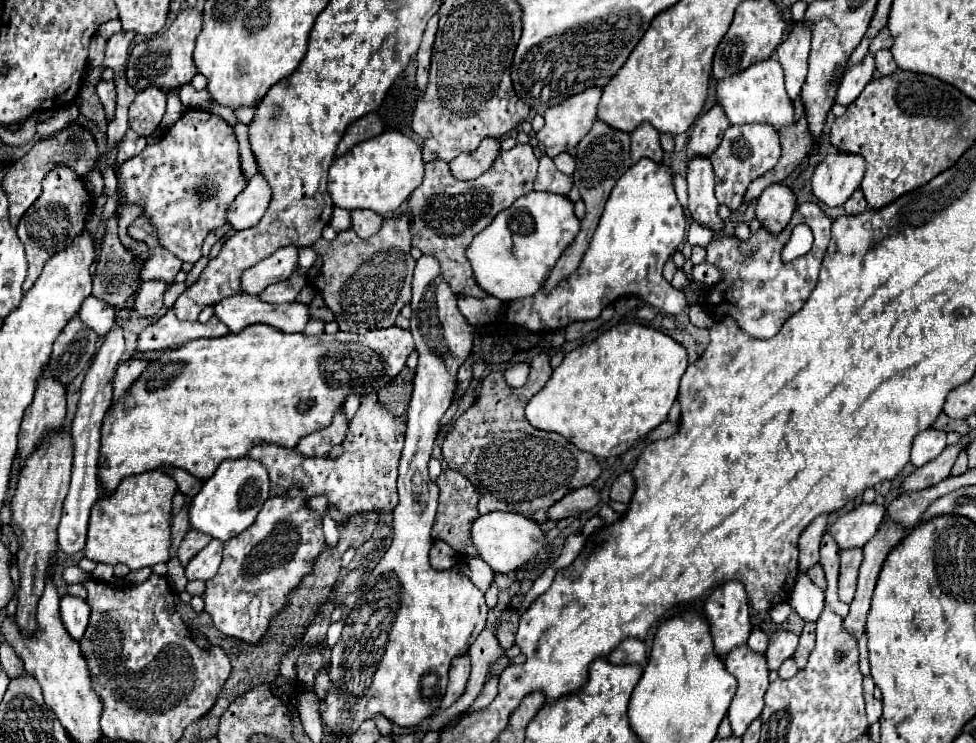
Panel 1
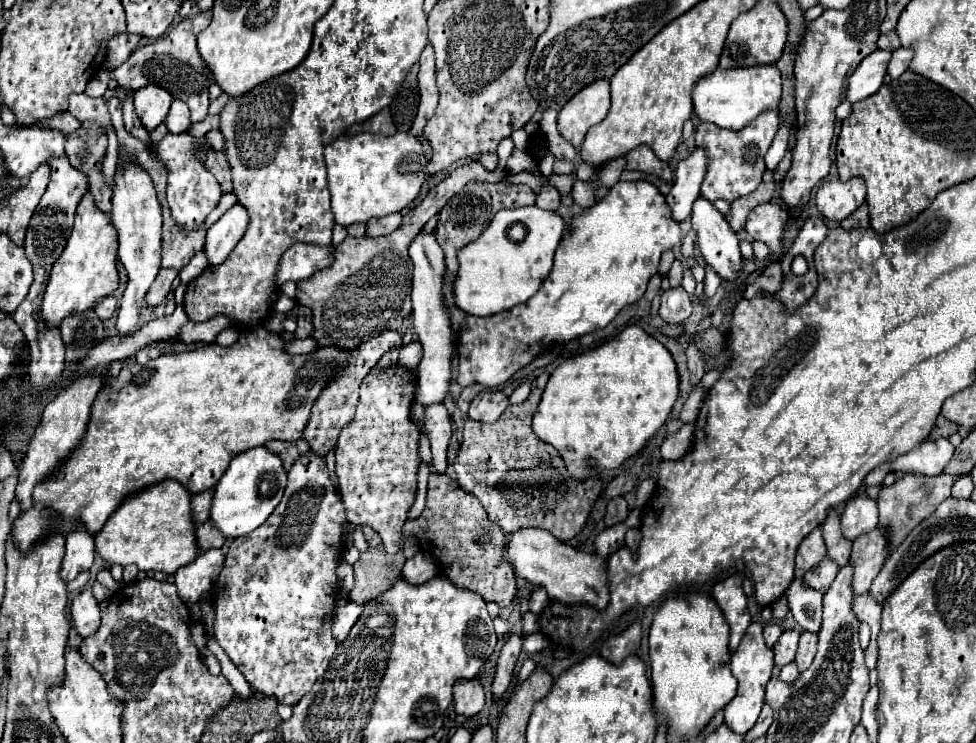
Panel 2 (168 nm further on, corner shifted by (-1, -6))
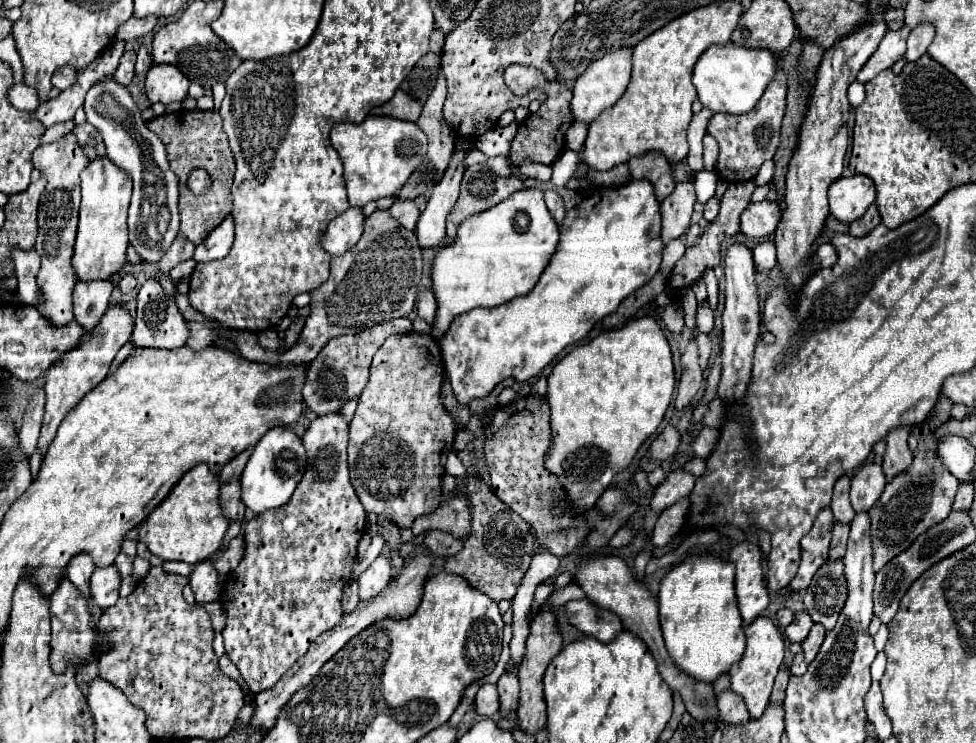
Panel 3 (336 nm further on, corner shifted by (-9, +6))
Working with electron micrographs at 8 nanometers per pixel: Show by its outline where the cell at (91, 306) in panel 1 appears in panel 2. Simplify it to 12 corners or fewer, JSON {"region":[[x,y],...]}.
{"region":[[106,297],[94,307],[100,321],[108,321],[118,309],[114,297]]}

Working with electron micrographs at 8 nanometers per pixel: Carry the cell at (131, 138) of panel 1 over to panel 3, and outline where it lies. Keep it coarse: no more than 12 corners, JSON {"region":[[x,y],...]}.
{"region":[[148,47],[138,49],[136,75],[150,69]]}

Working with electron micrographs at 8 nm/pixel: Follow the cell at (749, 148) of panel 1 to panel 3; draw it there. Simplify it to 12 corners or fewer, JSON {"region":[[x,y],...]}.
{"region":[[778,69],[754,109],[716,113],[716,175],[750,181],[774,157],[786,113]]}

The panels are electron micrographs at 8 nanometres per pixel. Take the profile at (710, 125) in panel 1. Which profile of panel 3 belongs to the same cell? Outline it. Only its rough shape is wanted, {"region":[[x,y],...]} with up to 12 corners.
{"region":[[694,181],[660,203],[664,245],[690,227]]}

